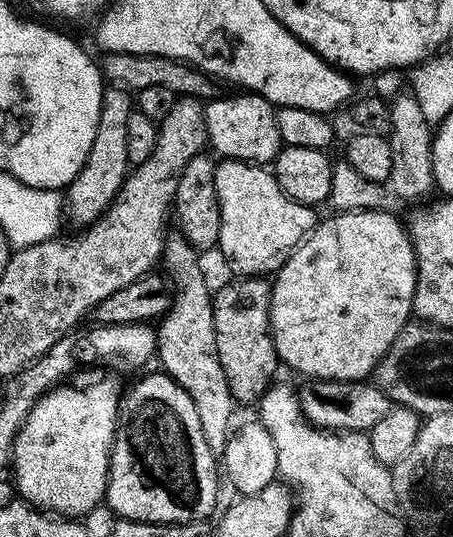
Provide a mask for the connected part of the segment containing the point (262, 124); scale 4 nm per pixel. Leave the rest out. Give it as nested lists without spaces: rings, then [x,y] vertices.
[[[235,91],[232,97],[212,96],[203,106],[207,144],[220,158],[249,161],[253,165],[270,166],[283,148],[281,131],[277,131],[276,106],[260,93]]]

